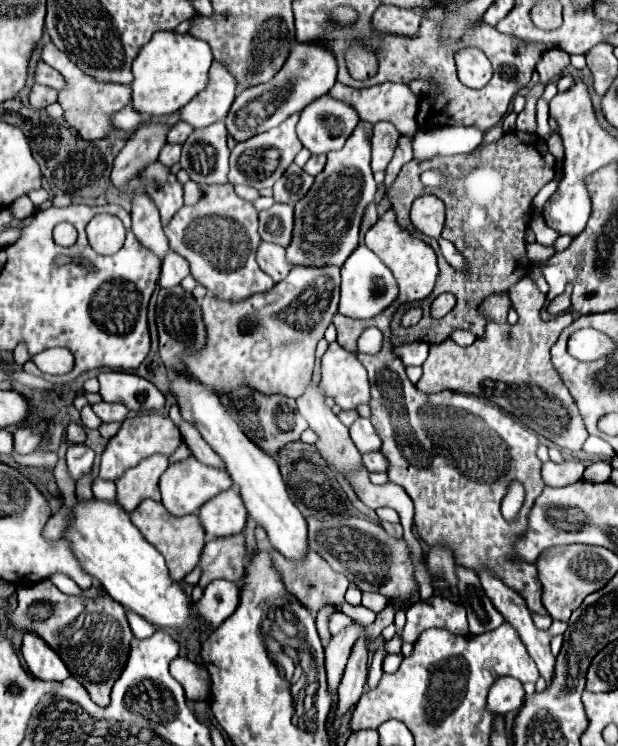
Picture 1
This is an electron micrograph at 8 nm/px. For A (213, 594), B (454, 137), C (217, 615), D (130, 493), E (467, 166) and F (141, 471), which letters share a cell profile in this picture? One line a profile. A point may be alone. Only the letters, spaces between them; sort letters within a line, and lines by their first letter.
A C
B
D F
E

